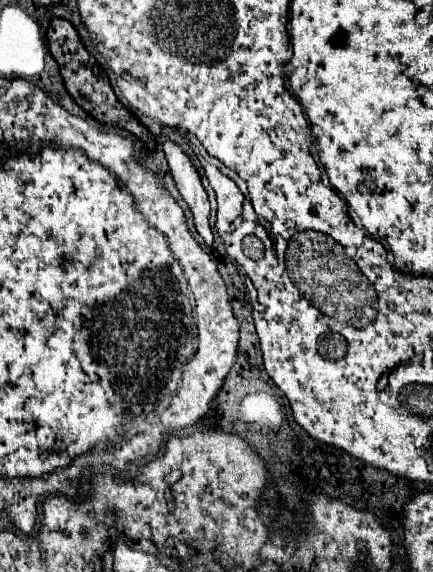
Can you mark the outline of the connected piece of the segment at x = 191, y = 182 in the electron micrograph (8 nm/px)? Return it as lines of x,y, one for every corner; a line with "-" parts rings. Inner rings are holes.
162,137
162,147
164,147
164,153
166,153
170,173
176,181
176,187
182,193
184,201
188,203
188,207
194,215
196,231
200,233
204,243
208,247
212,247
214,245
214,235
212,235
212,229
210,229
210,223
208,223
210,203
208,203
208,195
202,187
200,175
198,175
194,163
190,161
190,157
176,143
172,143
168,137

